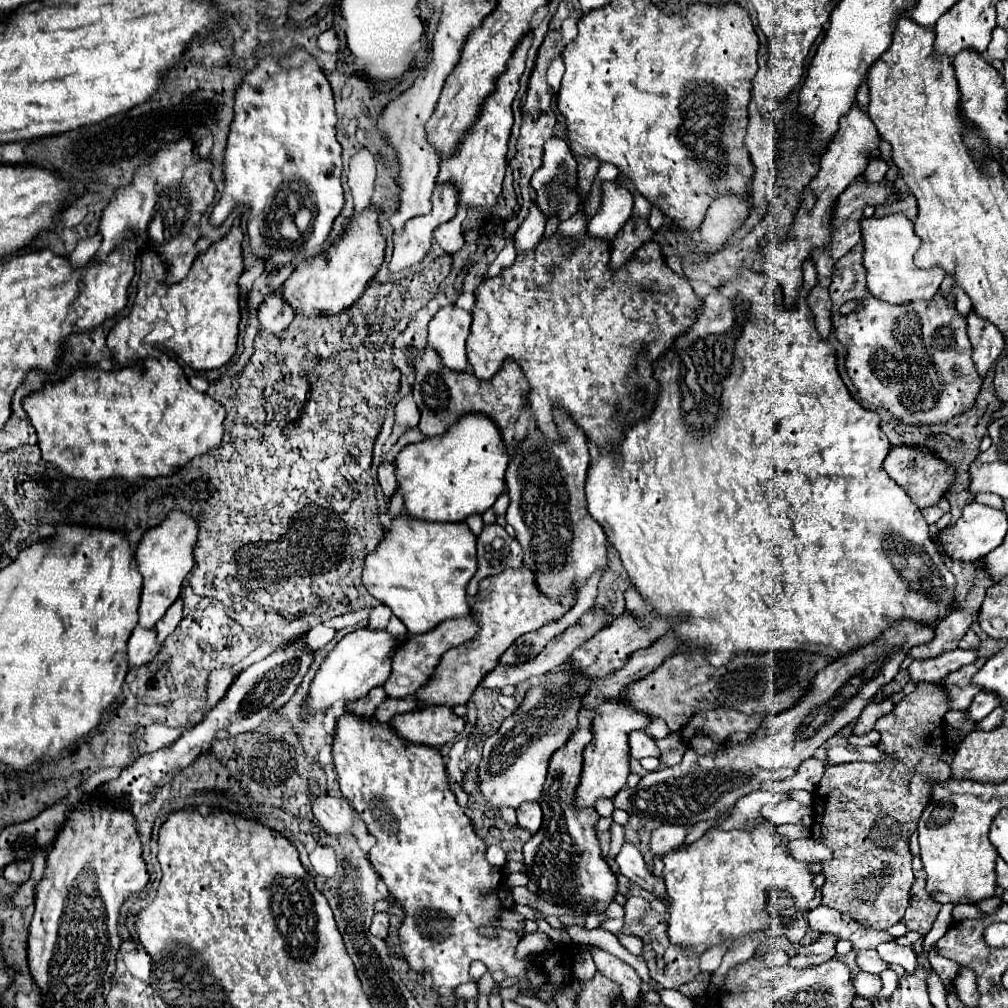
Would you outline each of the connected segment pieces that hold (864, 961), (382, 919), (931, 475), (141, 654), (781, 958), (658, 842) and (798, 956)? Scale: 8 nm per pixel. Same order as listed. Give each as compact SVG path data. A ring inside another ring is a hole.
M875 949L859 951L857 957L855 957L855 961L857 961L859 969L867 971L867 973L881 973L883 969L887 969L887 965L881 961L881 957L879 957Z
M375 913L373 923L371 923L373 935L377 935L379 939L387 939L387 929L389 929L389 915L387 913Z
M899 445L899 447L891 447L889 455L885 457L883 469L887 471L887 475L899 487L905 489L905 493L913 499L913 503L919 509L937 505L945 497L947 489L955 481L955 469L951 465L947 465L935 451L927 449L925 445Z
M137 625L129 637L129 667L141 667L149 663L157 651L157 629L151 627L145 631L145 627Z
M775 949L775 951L769 951L769 955L767 955L765 961L767 961L769 967L777 967L777 965L785 965L789 961L789 955L785 951Z
M661 825L651 833L651 841L649 841L649 849L653 855L661 857L667 851L673 851L675 845L681 845L685 841L687 835L687 827L681 825Z
M821 933L821 937L807 945L805 949L801 947L799 953L795 953L795 957L791 957L791 965L793 967L805 967L805 965L819 965L819 963L825 963L829 959L833 959L837 955L835 951L835 945L837 945L839 937L837 935L831 935L831 933Z

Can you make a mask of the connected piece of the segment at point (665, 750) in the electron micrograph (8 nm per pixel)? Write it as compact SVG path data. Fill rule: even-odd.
M679 731L677 733L669 733L665 739L659 739L657 745L661 749L661 757L659 759L661 759L663 765L675 765L675 763L679 763L683 753L687 751L687 743L683 741Z

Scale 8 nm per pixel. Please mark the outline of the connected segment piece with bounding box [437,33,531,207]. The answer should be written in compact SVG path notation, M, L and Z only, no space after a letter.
M531 33L517 43L513 51L513 59L509 59L509 67L505 67L505 75L497 77L497 91L481 103L481 115L477 117L477 123L473 129L467 131L467 139L461 139L457 145L457 151L441 161L441 171L437 181L455 181L459 187L459 199L461 203L467 203L469 207L477 205L493 205L497 201L497 195L501 193L501 183L505 177L505 155L507 155L507 139L513 127L513 113L511 113L511 101L517 95L519 89L519 77L525 69L525 57L527 49L531 47Z

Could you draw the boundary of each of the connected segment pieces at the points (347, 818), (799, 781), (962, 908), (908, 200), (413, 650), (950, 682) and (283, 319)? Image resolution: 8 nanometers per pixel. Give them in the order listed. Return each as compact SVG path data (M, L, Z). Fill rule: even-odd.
M319 795L313 801L313 815L319 821L319 825L331 835L345 833L353 825L351 805L345 799L337 799L331 795Z
M811 757L811 759L805 759L793 777L785 779L783 781L767 781L763 783L763 790L776 790L778 786L778 793L787 793L787 791L793 791L793 789L805 789L805 791L815 791L817 789L817 783L821 781L823 777L823 761Z
M964 904L954 907L952 917L954 921L962 921L965 919L985 917L985 914L981 913L981 911L977 909L977 906L973 904Z
M901 193L901 197L897 201L883 203L875 209L875 217L885 217L885 215L891 215L891 213L903 213L907 219L915 221L915 217L917 217L915 197L909 195L909 193Z
M465 615L467 619L449 619L445 623L439 623L437 629L427 631L425 635L411 635L405 639L403 647L393 657L393 671L389 679L385 681L385 693L393 699L403 699L405 695L417 693L433 675L437 663L441 661L441 655L449 651L449 647L459 647L461 643L467 643L473 633L477 633L477 623L473 623L473 615Z
M979 657L975 663L965 665L953 673L949 673L945 677L945 691L949 695L949 705L951 709L959 709L965 711L969 707L969 703L973 701L973 697L979 693L977 687L973 687L973 683L969 683L969 679L973 679L973 675L985 665L985 657Z
M269 293L265 301L259 305L259 321L261 329L271 333L281 333L293 321L295 311L285 303L281 293Z

